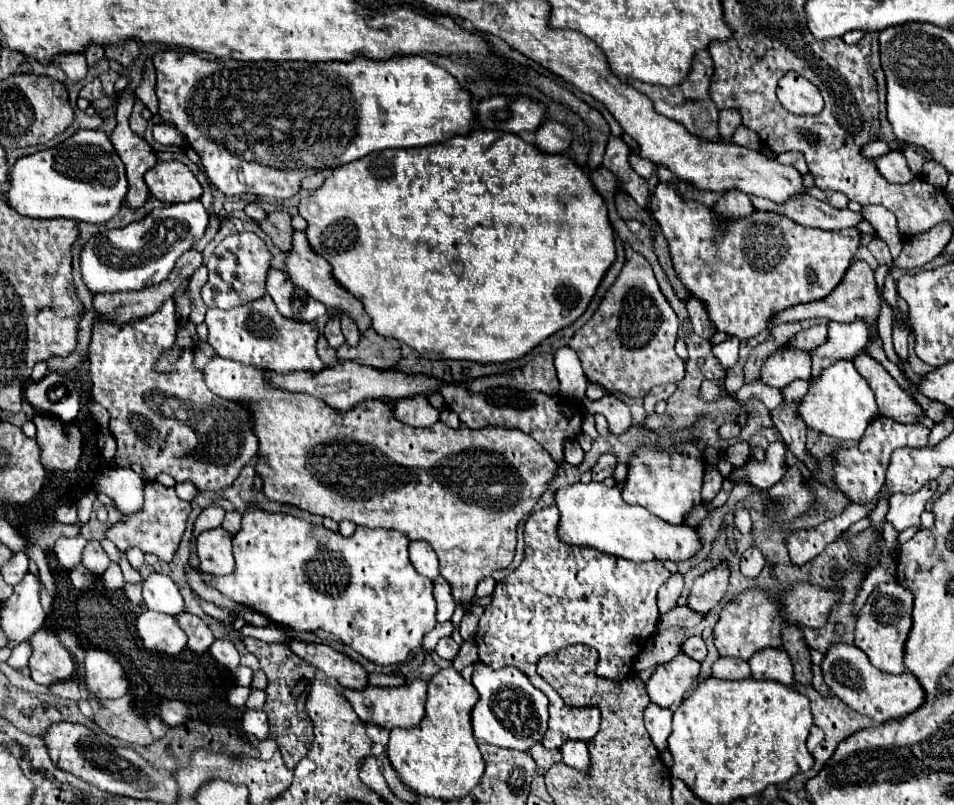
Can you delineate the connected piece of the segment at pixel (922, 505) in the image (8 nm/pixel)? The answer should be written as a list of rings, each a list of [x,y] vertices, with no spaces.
[[[930,481],[924,483],[920,491],[916,493],[894,493],[890,497],[890,511],[886,515],[886,519],[894,525],[896,531],[904,531],[908,527],[916,527],[920,525],[920,515],[926,509],[926,503],[936,495],[938,489],[938,481]]]

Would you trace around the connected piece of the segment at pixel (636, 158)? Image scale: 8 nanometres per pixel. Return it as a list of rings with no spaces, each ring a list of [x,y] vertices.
[[[630,150],[629,161],[634,171],[644,178],[651,177],[657,170],[657,166],[654,163],[648,161],[648,159],[645,161],[639,155],[634,154],[632,150]]]

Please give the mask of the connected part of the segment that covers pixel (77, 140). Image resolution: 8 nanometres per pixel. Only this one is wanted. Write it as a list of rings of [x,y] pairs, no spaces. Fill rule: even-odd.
[[[82,129],[52,149],[20,157],[10,169],[8,203],[20,215],[34,219],[66,217],[86,223],[106,223],[120,213],[126,193],[124,165],[102,131]]]

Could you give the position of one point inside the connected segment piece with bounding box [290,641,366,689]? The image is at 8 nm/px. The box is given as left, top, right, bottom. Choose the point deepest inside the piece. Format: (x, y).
(348, 673)

